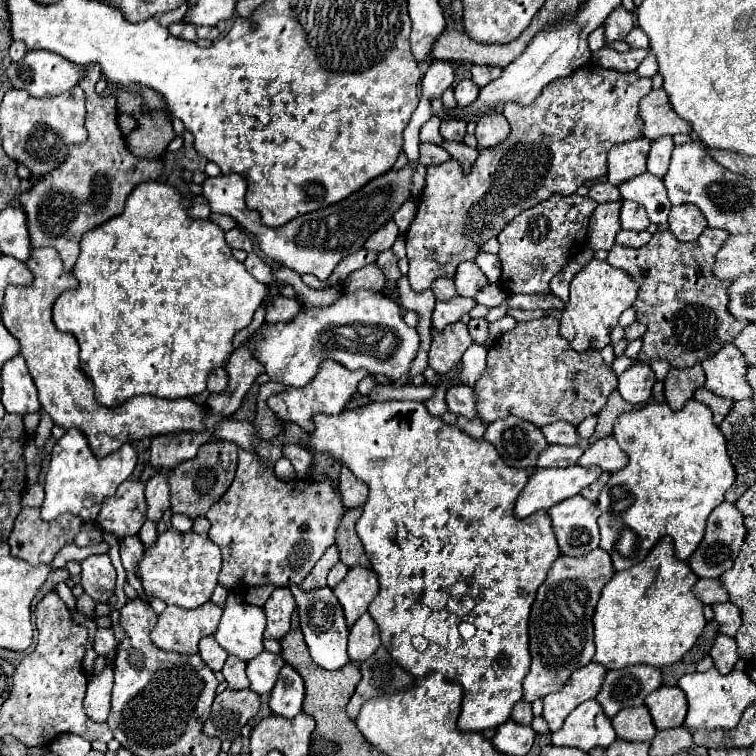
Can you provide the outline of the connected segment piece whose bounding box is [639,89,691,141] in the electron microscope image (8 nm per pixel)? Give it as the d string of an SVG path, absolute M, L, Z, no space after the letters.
M653 89L641 101L639 113L645 121L643 133L649 141L655 141L663 135L677 135L677 133L689 135L691 133L691 125L673 111L669 97L663 89Z

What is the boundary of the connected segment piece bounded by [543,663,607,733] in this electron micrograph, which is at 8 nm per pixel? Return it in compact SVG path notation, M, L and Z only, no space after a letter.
M589 663L581 669L577 669L569 681L565 683L565 687L557 693L551 693L543 699L543 717L549 723L549 731L555 733L559 731L559 727L563 727L565 717L583 701L587 699L595 699L603 679L605 679L607 669L597 665L597 663Z

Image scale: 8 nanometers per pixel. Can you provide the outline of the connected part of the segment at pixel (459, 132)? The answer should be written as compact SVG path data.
M447 121L447 123L441 123L441 137L445 141L463 141L465 137L465 125L463 121Z

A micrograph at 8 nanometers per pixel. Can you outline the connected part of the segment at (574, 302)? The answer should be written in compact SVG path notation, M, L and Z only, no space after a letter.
M591 259L571 281L569 303L561 317L561 337L569 341L575 351L597 349L601 351L609 345L609 335L619 321L619 315L633 307L637 299L637 283L621 269L611 267L607 261Z

